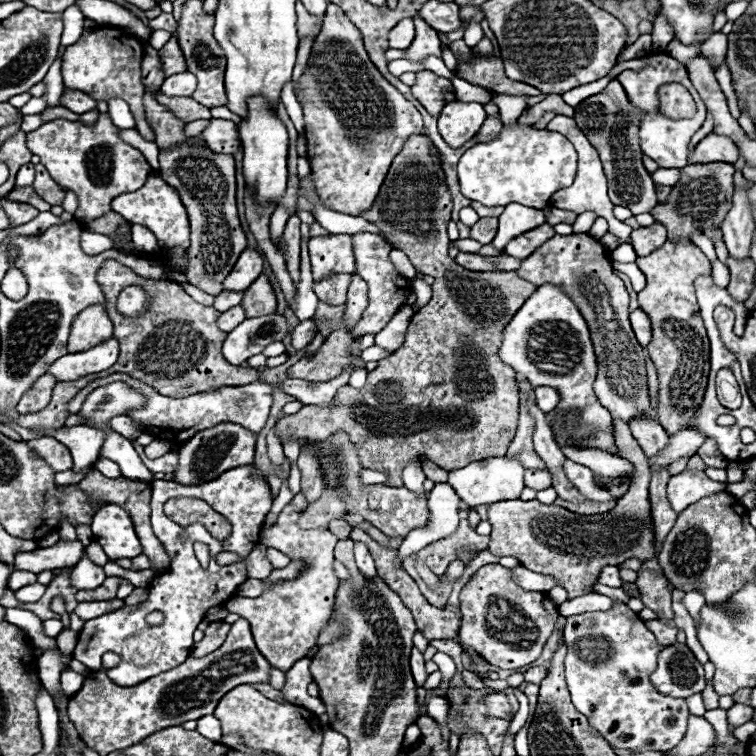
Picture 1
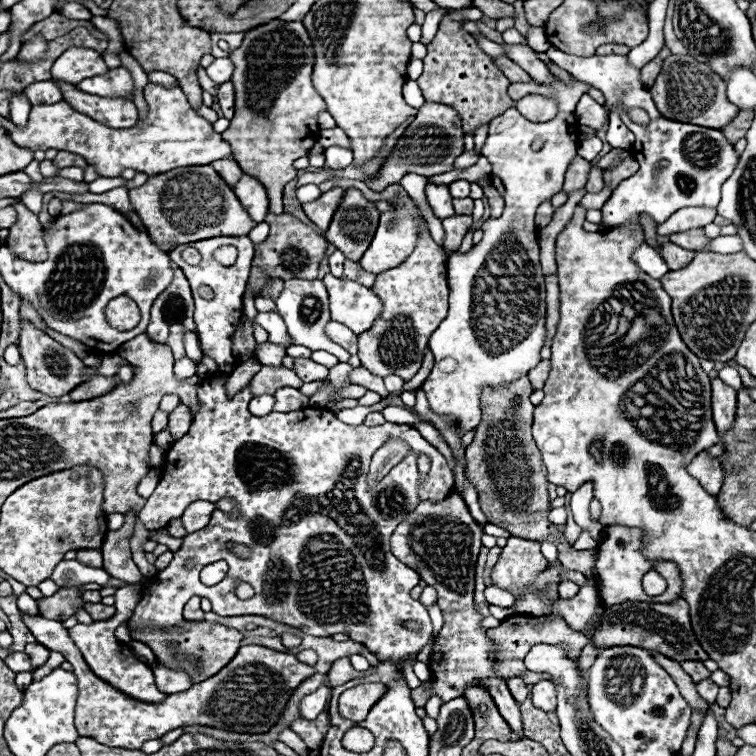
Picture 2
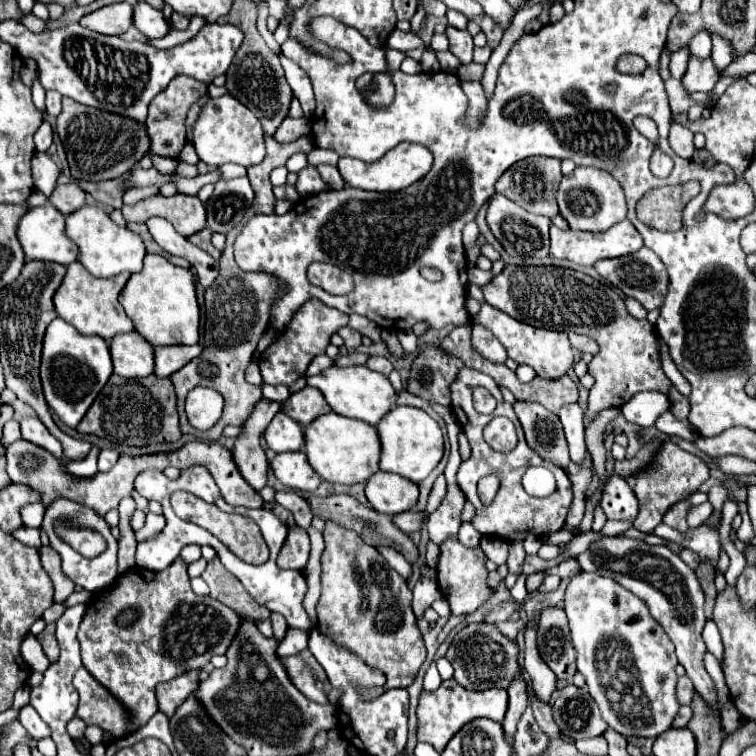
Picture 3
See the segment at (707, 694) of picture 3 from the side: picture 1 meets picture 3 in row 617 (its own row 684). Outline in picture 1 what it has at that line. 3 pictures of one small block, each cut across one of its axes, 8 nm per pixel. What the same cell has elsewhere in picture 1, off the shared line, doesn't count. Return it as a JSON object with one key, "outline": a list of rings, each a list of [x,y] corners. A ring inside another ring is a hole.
{"outline":[[[686,644],[664,646],[658,652],[656,668],[650,676],[654,688],[672,698],[688,698],[704,690],[704,668]]]}

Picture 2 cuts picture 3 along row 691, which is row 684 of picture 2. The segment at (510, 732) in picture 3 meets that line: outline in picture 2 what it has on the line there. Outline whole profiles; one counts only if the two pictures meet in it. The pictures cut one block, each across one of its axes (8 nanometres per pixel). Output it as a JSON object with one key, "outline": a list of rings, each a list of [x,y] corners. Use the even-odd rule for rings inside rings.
{"outline":[[[518,676],[512,678],[512,680],[508,680],[508,688],[510,688],[510,692],[512,692],[512,696],[514,696],[514,700],[516,700],[518,704],[522,704],[522,702],[526,700],[526,696],[528,696],[528,686],[526,686],[526,682],[520,680]]]}

